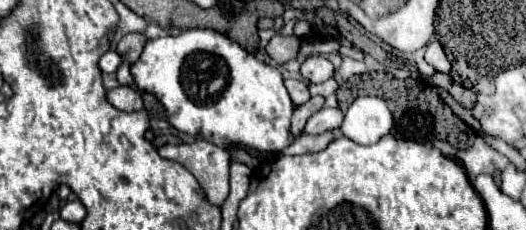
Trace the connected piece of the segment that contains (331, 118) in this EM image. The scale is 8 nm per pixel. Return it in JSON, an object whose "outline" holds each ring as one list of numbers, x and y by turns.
{"outline":[[324,107,308,119,308,123,304,127,304,135,322,135,326,131,334,131,342,125,342,119,344,119,344,115,340,109,326,109]]}

